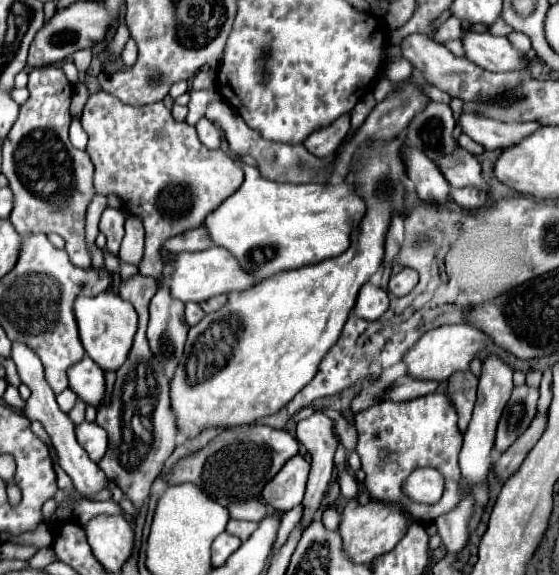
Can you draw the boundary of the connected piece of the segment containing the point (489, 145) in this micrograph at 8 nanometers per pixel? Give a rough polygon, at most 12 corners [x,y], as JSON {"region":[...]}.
{"region":[[464,114],[464,134],[486,150],[514,146],[536,122],[506,124]]}

